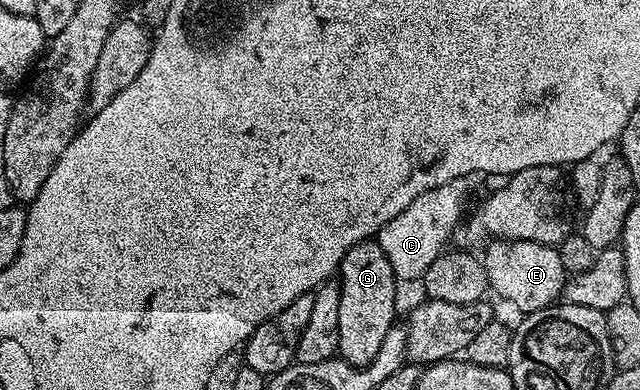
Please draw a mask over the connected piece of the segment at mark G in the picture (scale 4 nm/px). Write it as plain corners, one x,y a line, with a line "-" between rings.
373,239
352,245
344,253
342,264
338,266
340,278
340,337
337,354
351,367
367,367
380,353
384,337
390,327
395,326
394,286
396,280
384,249

